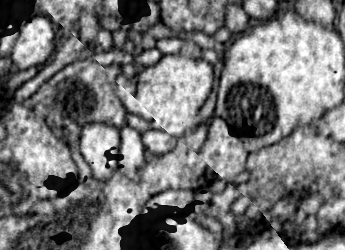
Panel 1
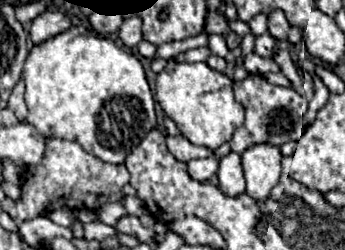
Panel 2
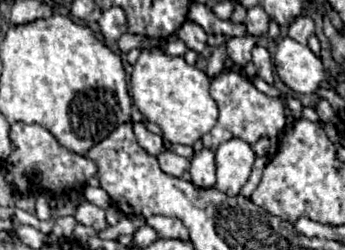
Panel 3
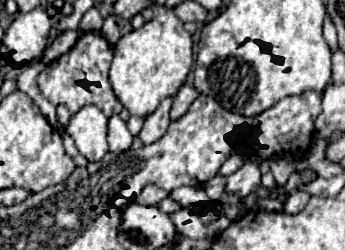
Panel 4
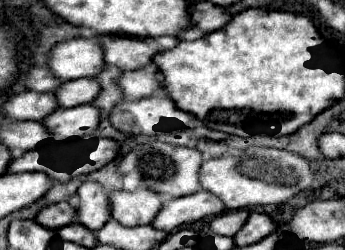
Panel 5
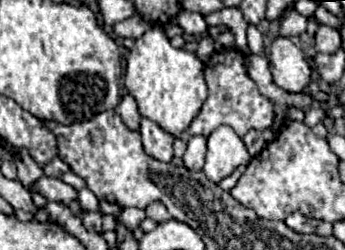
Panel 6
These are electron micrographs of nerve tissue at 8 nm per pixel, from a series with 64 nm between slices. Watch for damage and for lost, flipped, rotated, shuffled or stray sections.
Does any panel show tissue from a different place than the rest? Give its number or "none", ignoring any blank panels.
5

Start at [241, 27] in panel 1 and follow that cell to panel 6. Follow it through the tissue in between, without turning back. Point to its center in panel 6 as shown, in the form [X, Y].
[114, 10]

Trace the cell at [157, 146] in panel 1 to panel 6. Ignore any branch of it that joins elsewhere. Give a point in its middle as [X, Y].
[159, 144]

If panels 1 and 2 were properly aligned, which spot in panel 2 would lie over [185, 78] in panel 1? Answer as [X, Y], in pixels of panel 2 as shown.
[184, 88]

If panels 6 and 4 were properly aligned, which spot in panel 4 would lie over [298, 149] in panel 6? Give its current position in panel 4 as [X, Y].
[14, 119]

